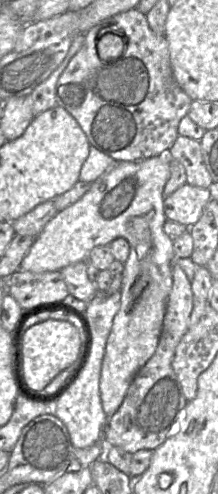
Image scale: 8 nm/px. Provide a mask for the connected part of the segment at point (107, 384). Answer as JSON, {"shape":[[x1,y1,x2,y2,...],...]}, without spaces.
{"shape":[[167,154,160,155,156,157,151,157,139,161,128,161,128,162,115,162,112,167,110,167,99,179,91,183,90,189,83,195,81,199,79,199,76,203,68,206,64,210,58,212,43,228,41,233,34,239,34,242,23,258,20,266,20,270,29,271,32,273,45,273,45,272,54,272,61,271,66,266,71,264,75,264,77,262,88,261,88,257,90,252,97,246,110,245,113,240,116,238,122,237,125,238,130,246,129,257,124,263,124,270,122,272,122,288,121,288,121,304,119,311,115,315,113,319,112,328,107,339,104,358,102,362,101,368,101,376,100,376,100,396,101,402,103,406,103,410,108,417,114,415,119,407,121,406,128,388,133,381,134,377,138,373,138,371,147,363,147,361,154,355,159,339,161,336,163,319,166,312,166,306,169,294,172,289,172,267,175,262,175,255,173,251,173,241,168,237,168,235,164,232,164,224,167,221,165,213,164,213,164,187,170,177,170,158]]}

